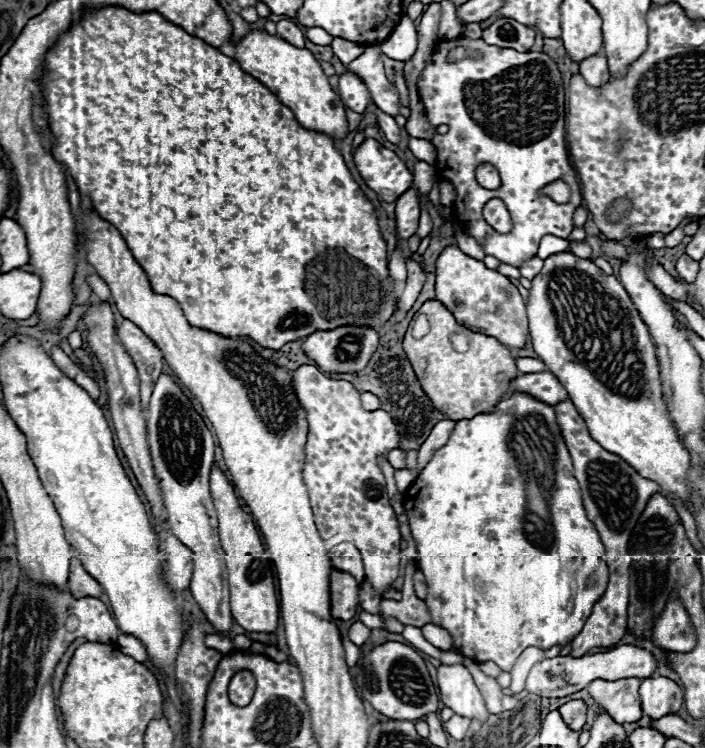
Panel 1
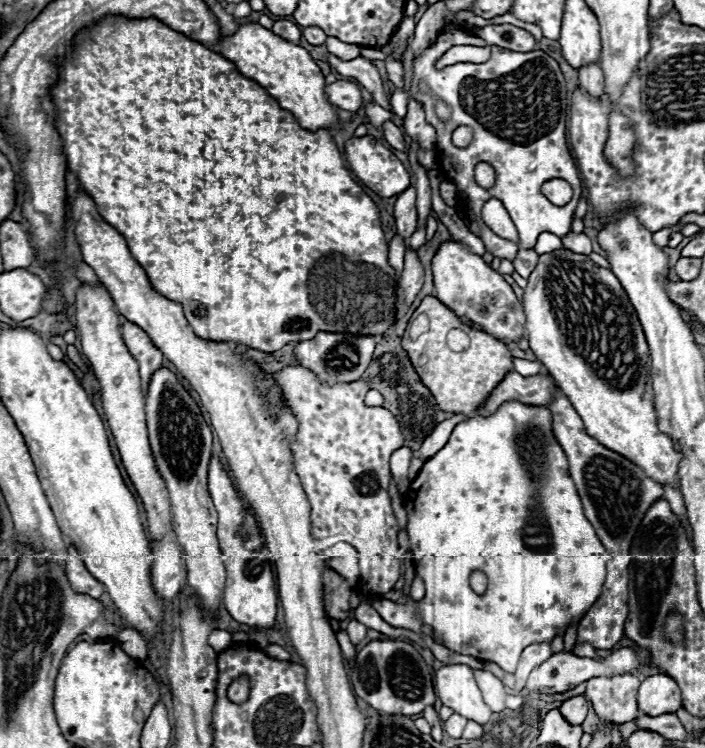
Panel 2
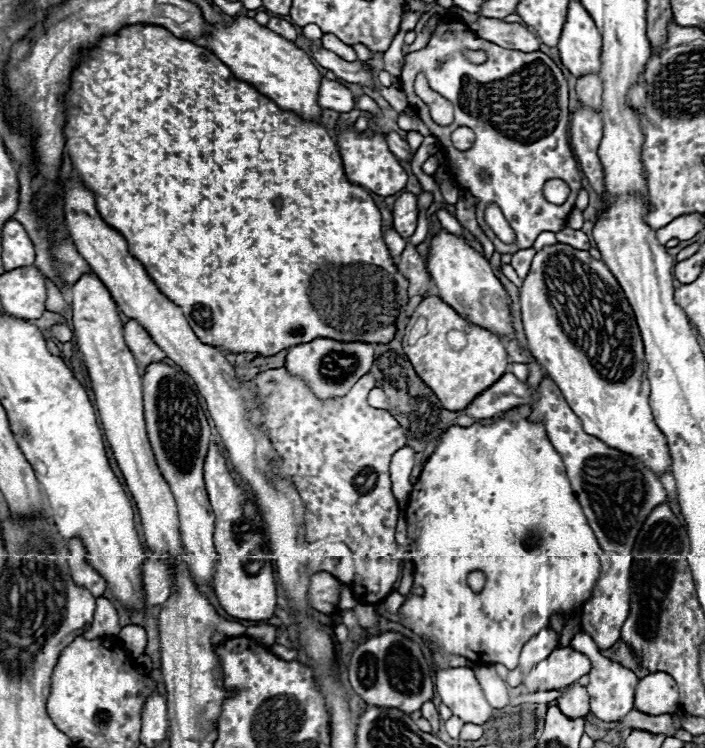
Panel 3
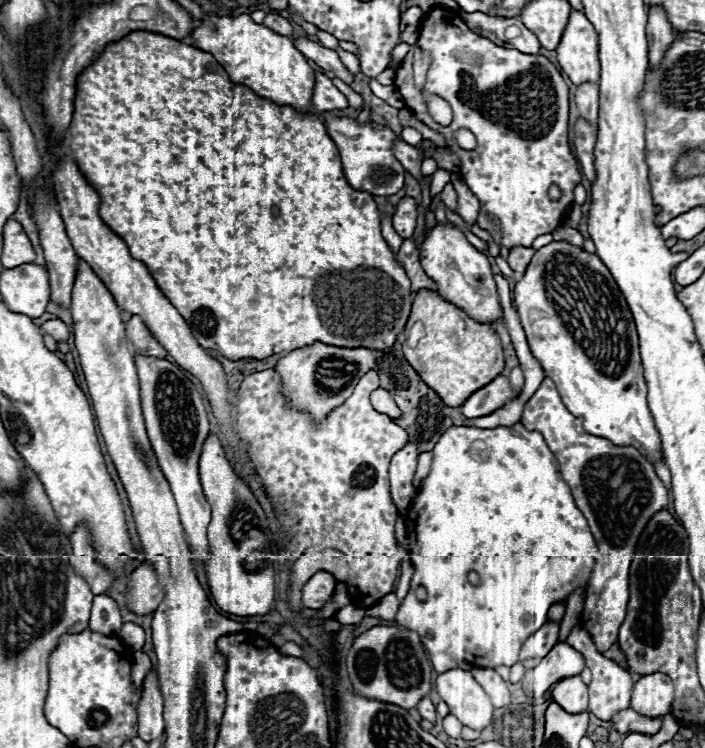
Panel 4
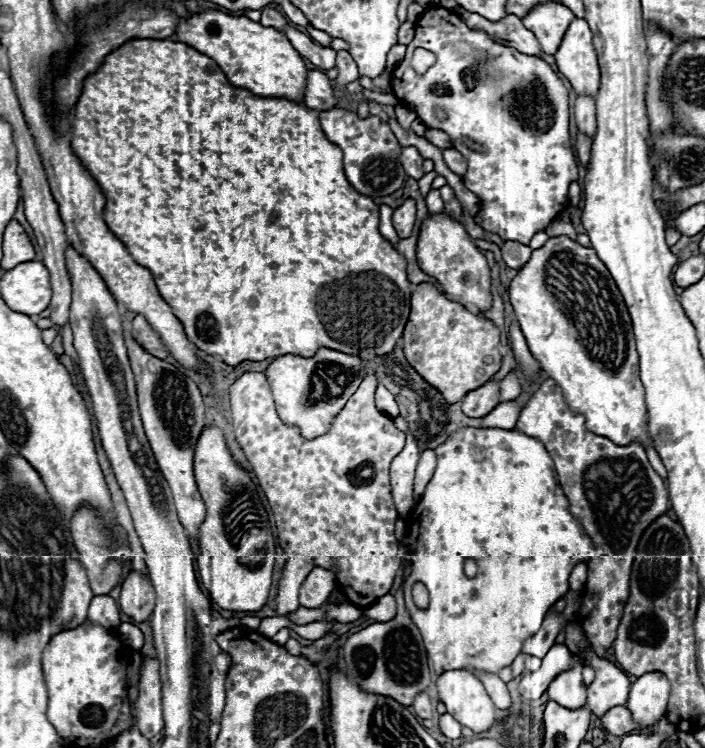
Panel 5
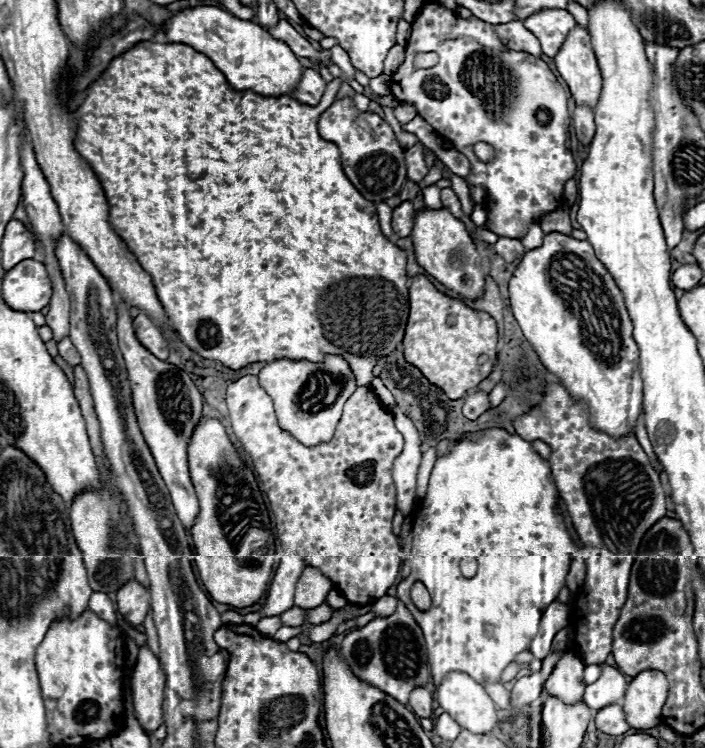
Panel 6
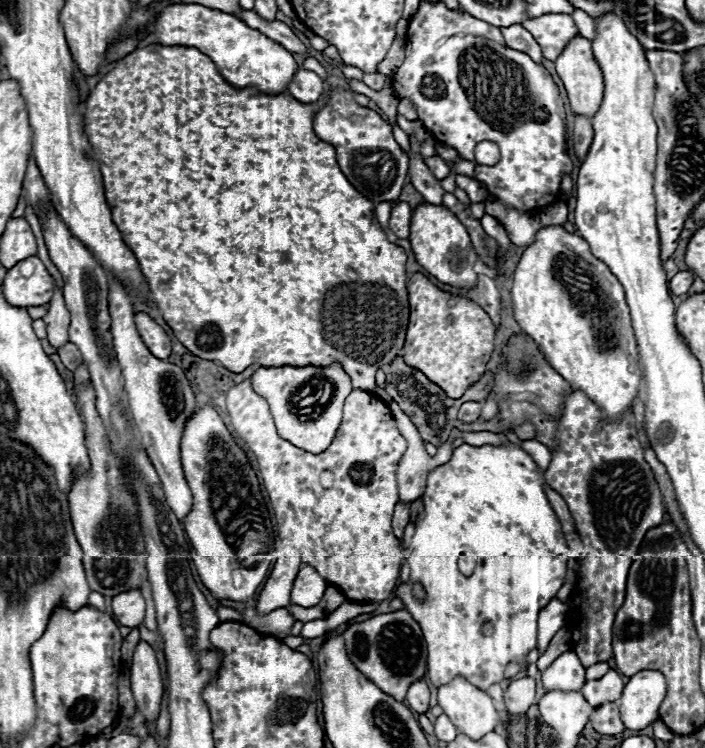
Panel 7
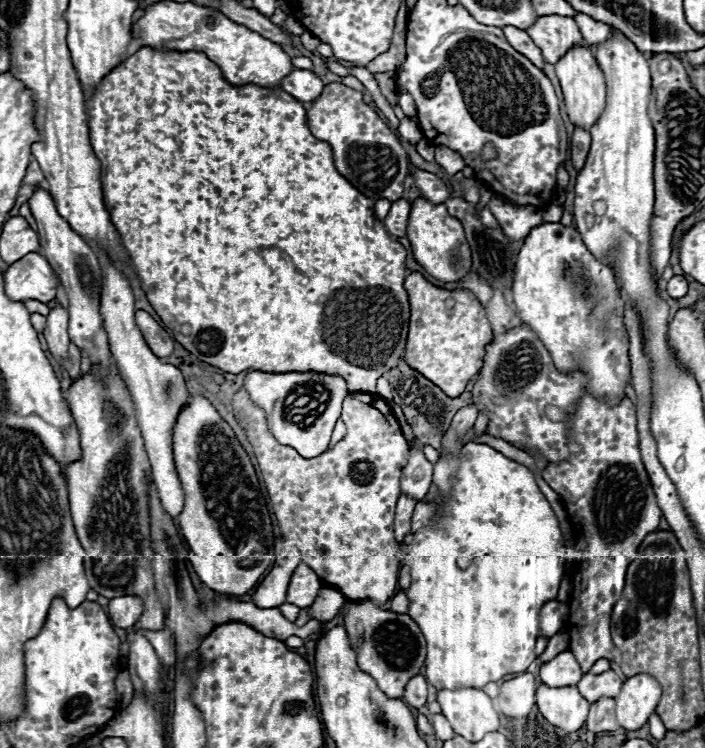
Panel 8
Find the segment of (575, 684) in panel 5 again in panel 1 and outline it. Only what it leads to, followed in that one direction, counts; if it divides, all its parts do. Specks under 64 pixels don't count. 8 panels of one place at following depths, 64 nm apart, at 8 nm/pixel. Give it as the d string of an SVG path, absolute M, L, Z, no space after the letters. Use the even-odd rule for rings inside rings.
M570 700L570 702L566 702L566 704L562 704L558 708L558 712L562 714L564 722L572 730L582 730L582 726L586 722L586 704L582 700Z

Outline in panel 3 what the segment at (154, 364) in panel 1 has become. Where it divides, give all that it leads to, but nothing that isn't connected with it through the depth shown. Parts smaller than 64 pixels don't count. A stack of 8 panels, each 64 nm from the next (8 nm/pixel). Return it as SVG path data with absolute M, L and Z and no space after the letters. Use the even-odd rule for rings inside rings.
M128 320L124 324L124 338L126 338L128 348L136 356L140 368L148 366L150 362L160 362L166 358L166 354L158 348L158 344L150 338L150 334L136 320Z

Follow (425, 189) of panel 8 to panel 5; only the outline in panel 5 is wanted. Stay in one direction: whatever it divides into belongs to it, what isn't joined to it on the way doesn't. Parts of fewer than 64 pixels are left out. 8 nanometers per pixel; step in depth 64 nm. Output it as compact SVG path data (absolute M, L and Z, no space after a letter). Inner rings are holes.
M414 146L402 148L400 162L402 162L402 166L404 166L404 170L406 170L406 174L408 174L410 178L416 178L416 180L418 180L418 178L424 176L424 170L422 170L424 158L420 156L420 152L418 152ZM430 190L428 196L426 196L426 206L432 214L440 214L444 210L444 204L442 204L442 198L440 198L440 192L438 190Z

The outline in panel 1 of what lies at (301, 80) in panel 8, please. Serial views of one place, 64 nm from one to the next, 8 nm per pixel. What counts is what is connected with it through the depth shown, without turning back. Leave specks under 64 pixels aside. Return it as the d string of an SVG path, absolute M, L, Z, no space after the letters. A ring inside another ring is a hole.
M344 72L338 80L338 98L344 102L346 108L354 112L364 112L370 100L370 92L366 84L352 72Z

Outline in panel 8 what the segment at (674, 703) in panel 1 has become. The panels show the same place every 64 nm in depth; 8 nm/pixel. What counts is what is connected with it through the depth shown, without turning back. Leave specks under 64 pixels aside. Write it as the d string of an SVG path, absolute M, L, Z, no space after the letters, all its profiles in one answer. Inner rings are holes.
M648 674L626 678L616 696L616 716L624 730L642 728L660 700L660 684Z

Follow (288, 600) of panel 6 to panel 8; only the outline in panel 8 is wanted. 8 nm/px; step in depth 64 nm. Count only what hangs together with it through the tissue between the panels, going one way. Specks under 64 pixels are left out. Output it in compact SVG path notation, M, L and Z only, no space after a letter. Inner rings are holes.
M286 548L278 554L270 574L254 588L252 602L258 608L278 608L286 602L286 590L296 564L302 562L298 548Z

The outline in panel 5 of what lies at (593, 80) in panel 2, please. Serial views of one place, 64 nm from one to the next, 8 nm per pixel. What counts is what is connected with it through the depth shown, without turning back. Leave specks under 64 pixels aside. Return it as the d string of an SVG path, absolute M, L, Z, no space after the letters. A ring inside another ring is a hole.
M580 96L574 106L576 114L576 126L580 132L584 132L588 138L596 134L596 110L594 110L594 98Z

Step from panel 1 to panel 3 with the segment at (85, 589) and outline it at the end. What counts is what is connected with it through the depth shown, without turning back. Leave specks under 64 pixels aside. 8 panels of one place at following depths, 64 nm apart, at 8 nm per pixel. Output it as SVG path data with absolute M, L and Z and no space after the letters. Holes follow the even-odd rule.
M70 538L68 540L68 548L70 548L70 572L72 578L76 580L76 584L80 584L82 588L88 588L94 596L102 596L106 590L106 580L88 564L86 558L86 548L82 544L80 538Z

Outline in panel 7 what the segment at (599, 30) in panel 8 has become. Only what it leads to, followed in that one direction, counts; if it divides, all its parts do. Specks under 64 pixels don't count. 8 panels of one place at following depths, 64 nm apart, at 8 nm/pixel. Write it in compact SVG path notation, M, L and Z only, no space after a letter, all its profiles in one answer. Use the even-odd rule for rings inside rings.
M574 10L572 12L572 18L576 20L576 26L580 30L580 36L588 38L588 40L594 40L596 38L596 24L594 24L594 18L590 18L586 12L582 10Z

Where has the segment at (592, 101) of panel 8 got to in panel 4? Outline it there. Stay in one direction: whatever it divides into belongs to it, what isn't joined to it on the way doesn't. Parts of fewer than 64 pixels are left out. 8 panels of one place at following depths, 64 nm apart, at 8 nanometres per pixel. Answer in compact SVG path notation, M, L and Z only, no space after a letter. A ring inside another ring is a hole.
M572 10L568 28L556 48L558 64L562 72L570 76L574 86L586 82L598 82L600 62L598 62L598 36L584 12Z

